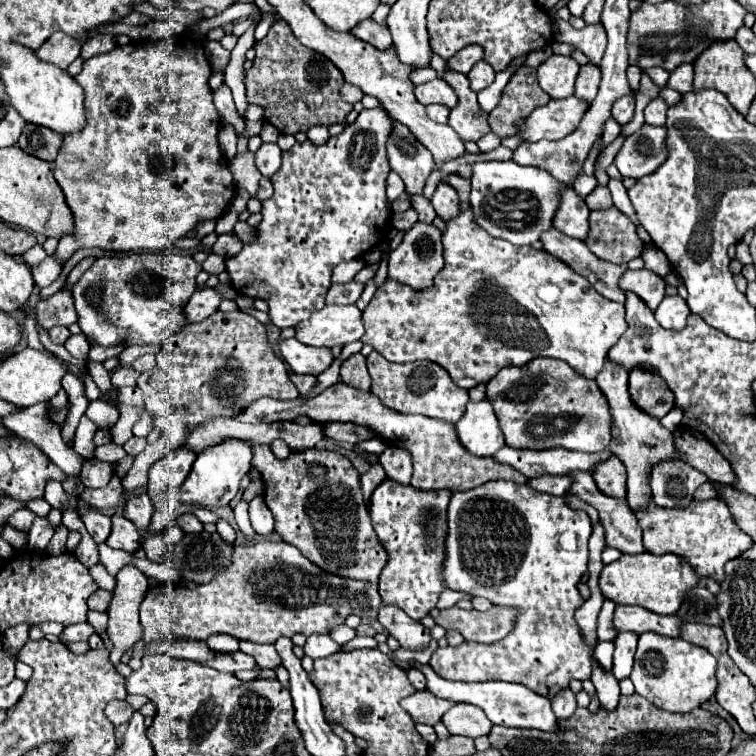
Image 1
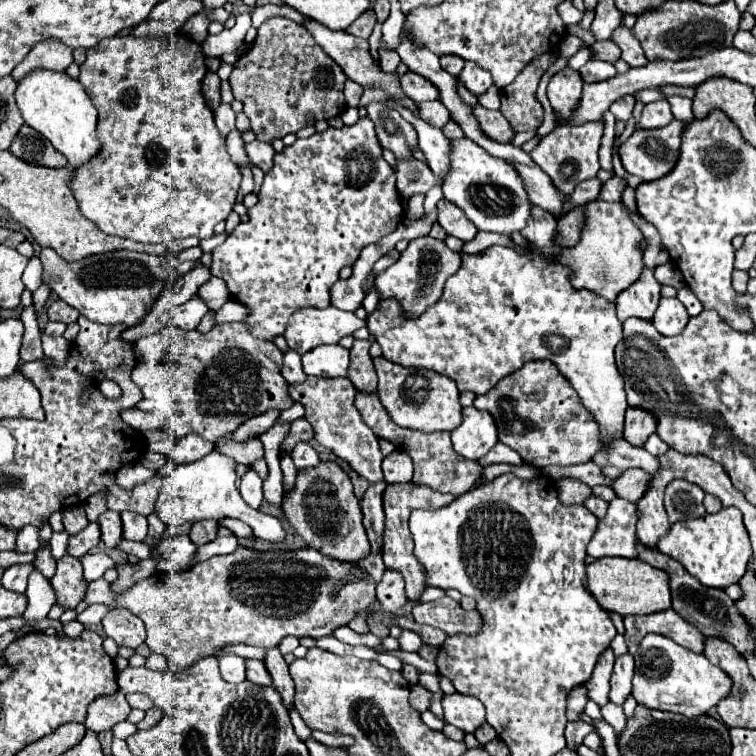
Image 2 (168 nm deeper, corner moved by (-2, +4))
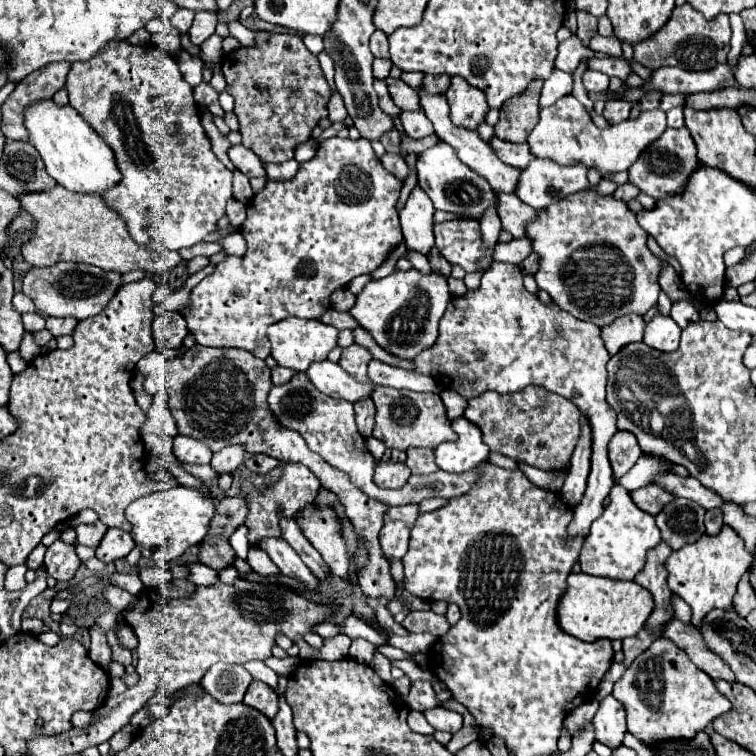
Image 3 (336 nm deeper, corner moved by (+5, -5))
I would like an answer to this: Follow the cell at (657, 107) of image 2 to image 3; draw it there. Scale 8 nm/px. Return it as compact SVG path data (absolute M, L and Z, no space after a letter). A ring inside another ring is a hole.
M572 96L560 98L554 106L542 108L540 122L528 136L530 152L536 158L550 158L558 162L560 166L570 166L582 162L586 168L596 168L600 176L608 176L612 172L628 170L642 150L646 150L656 138L660 138L666 130L666 112L656 110L644 110L638 118L628 118L616 126L598 128L586 108Z

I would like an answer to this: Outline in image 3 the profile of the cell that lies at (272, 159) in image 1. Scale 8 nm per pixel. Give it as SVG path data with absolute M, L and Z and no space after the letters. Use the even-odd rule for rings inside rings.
M242 144L230 146L228 148L228 158L236 166L236 170L240 170L242 174L246 174L248 178L258 178L258 176L266 174L264 172L264 164L260 162L260 158L252 150L248 150L246 146L242 146Z

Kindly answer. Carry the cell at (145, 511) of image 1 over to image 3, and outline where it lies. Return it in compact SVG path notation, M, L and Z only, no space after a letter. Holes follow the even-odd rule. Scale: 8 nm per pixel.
M110 528L96 548L96 558L110 564L120 558L126 558L132 548L134 548L132 536L128 532L118 530L118 528Z

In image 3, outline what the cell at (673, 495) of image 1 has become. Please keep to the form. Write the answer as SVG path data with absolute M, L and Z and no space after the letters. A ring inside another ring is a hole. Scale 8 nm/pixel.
M676 498L656 516L656 524L664 542L672 550L680 550L686 544L698 542L704 534L704 510L696 506L696 502Z

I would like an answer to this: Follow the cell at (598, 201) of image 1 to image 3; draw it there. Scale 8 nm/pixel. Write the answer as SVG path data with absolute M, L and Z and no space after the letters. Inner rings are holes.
M628 182L628 184L622 184L622 186L614 192L614 198L620 198L620 200L630 202L630 200L634 200L638 194L640 194L640 190L636 190L636 186Z

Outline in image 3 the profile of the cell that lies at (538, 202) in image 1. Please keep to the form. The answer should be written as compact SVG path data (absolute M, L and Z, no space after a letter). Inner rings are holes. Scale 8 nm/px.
M442 140L436 146L428 148L426 152L418 154L416 170L418 170L418 186L428 194L436 210L466 214L468 218L480 218L490 204L496 204L494 192L490 190L488 182L484 182L486 178L464 166L464 162L456 158L452 146L448 146Z

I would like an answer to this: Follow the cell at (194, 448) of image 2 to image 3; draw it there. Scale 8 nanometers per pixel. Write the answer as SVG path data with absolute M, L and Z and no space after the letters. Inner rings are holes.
M176 436L174 456L180 462L188 462L188 464L208 464L212 458L212 450L204 446L204 442L200 440L194 440L188 436Z

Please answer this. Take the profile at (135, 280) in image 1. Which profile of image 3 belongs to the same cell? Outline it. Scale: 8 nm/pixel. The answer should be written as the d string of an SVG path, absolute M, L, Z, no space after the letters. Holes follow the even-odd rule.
M58 262L50 268L32 268L24 278L22 292L30 296L36 310L46 316L72 316L84 320L100 314L120 286L120 274L116 272L106 272L90 264Z

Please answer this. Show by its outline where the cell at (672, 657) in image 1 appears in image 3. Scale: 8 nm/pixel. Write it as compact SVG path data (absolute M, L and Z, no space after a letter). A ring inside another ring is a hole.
M658 638L642 652L616 682L612 696L624 706L628 732L646 746L666 740L692 740L716 716L728 712L730 702L716 690L714 680L692 664L682 648Z

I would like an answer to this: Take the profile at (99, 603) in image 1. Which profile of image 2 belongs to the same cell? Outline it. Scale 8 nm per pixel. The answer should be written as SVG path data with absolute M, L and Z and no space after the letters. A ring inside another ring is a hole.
M377 481L371 483L361 499L363 509L363 525L367 529L371 541L371 557L363 561L343 563L335 559L327 559L321 553L315 553L311 547L295 549L295 551L255 551L243 545L229 555L211 557L203 563L197 563L193 569L183 573L159 571L159 575L149 577L147 581L140 581L131 589L115 597L111 587L105 579L97 579L89 583L85 601L91 603L105 603L110 610L126 608L139 615L147 627L147 645L153 653L163 653L169 659L169 669L177 673L179 669L191 667L193 661L201 657L213 655L217 649L231 645L231 643L245 643L255 645L261 649L277 647L279 641L287 635L295 637L313 637L321 639L333 635L335 629L347 625L357 613L373 607L377 603L375 587L385 573L385 565L381 559L381 535L383 535L383 503L381 495L385 491L385 483Z

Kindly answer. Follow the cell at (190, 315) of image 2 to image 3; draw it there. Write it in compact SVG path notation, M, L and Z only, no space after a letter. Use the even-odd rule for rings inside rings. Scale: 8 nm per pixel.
M164 312L156 316L152 324L152 336L154 336L155 350L176 350L182 346L184 336L188 334L184 326L184 318L180 318L180 312Z

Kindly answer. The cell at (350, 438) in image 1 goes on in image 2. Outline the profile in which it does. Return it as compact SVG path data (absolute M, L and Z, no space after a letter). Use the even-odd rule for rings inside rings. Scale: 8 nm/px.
M301 417L301 419L293 421L289 435L287 435L287 437L283 439L283 443L281 443L281 449L291 451L291 449L295 447L295 443L305 441L305 439L313 439L313 437L315 437L315 431L313 431L311 423L309 423L305 417Z

